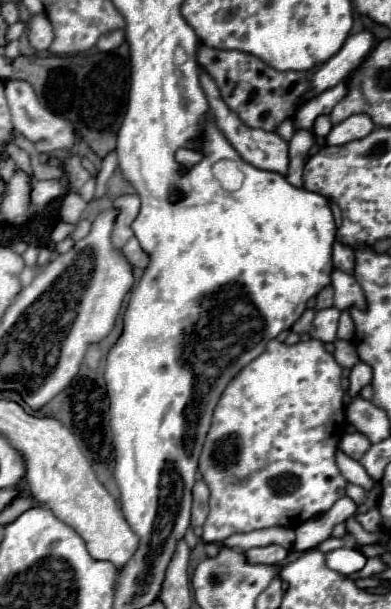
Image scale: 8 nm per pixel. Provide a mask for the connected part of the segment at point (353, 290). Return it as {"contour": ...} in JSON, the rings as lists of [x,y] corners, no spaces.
{"contour":[[[335,269],[331,275],[331,285],[335,289],[335,307],[337,309],[349,309],[351,305],[365,309],[365,299],[363,299],[361,287],[353,275]]]}

